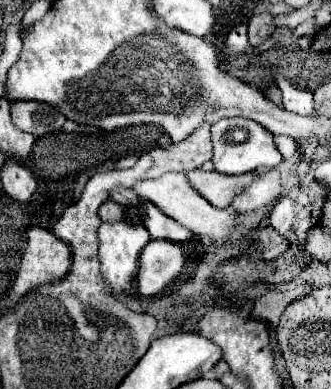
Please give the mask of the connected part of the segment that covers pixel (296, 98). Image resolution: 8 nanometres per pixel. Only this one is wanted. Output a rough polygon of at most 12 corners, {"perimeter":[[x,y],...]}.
{"perimeter":[[277,75],[283,105],[297,115],[313,111],[313,93]]}

